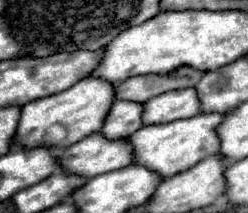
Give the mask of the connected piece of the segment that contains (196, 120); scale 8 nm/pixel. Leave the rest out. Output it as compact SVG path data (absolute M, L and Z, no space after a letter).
M209 112L209 114L197 114L193 118L185 118L185 120L175 120L169 124L143 126L133 136L129 136L129 140L133 140L133 144L137 144L137 164L147 166L149 170L161 172L161 176L165 176L165 178L175 176L183 170L189 170L197 162L201 162L207 156L213 156L221 150L221 140L219 140L217 128L221 126L223 118L225 118L225 114Z

